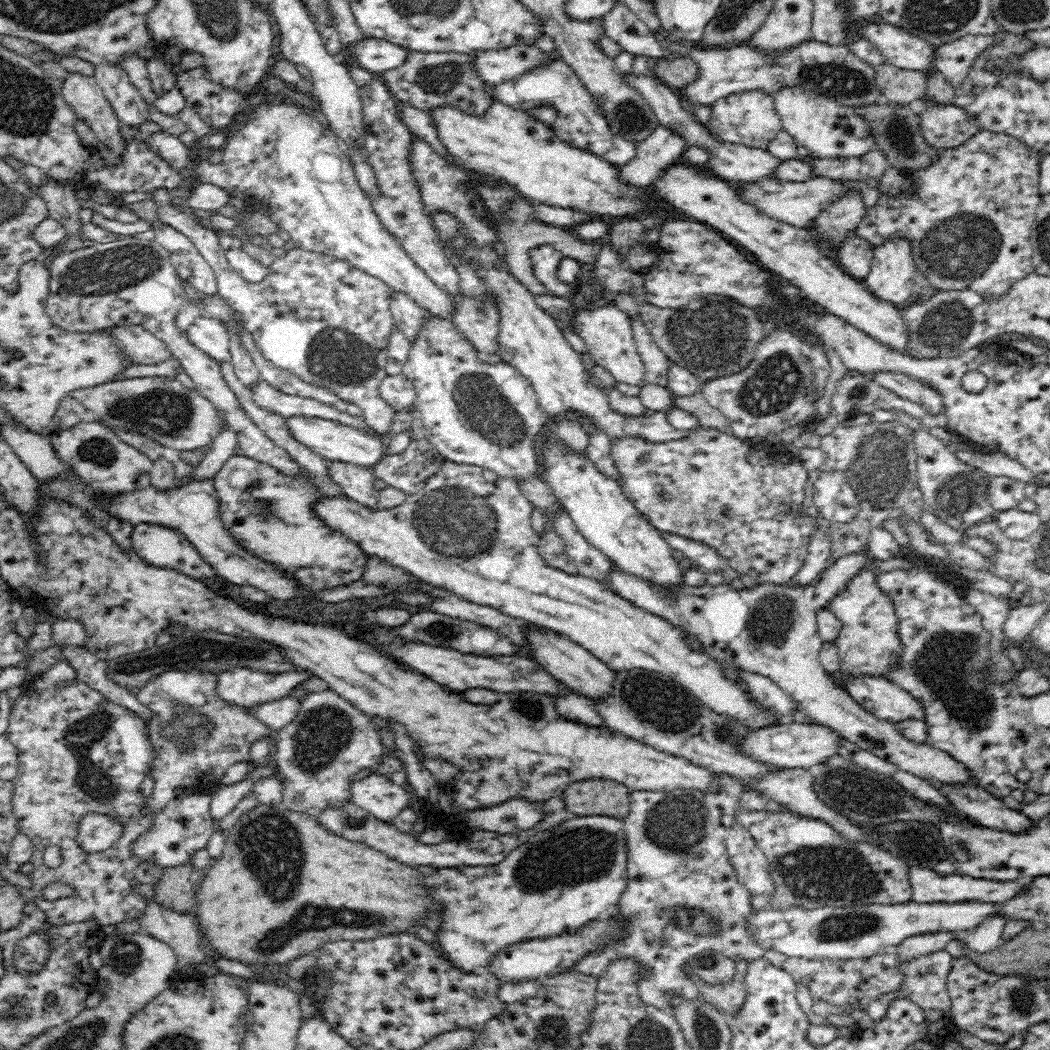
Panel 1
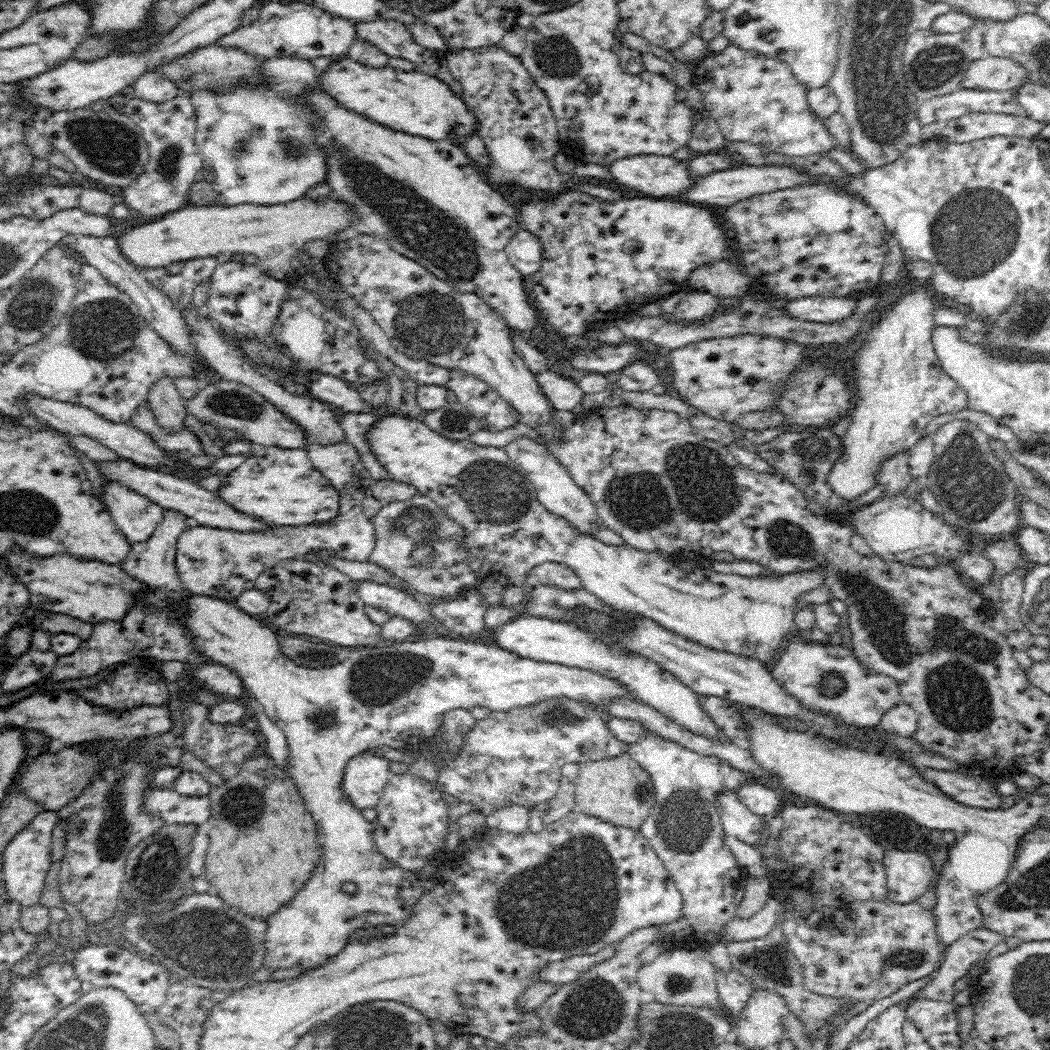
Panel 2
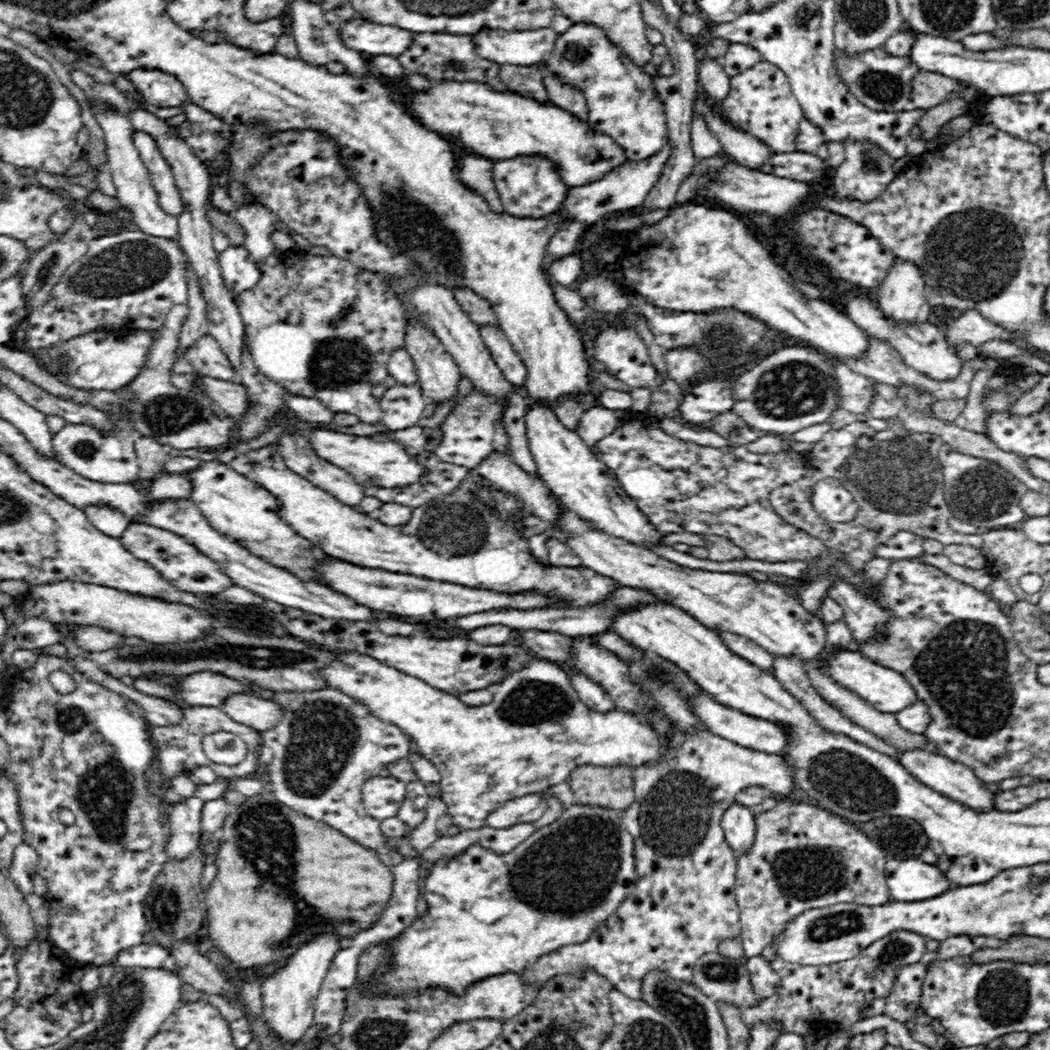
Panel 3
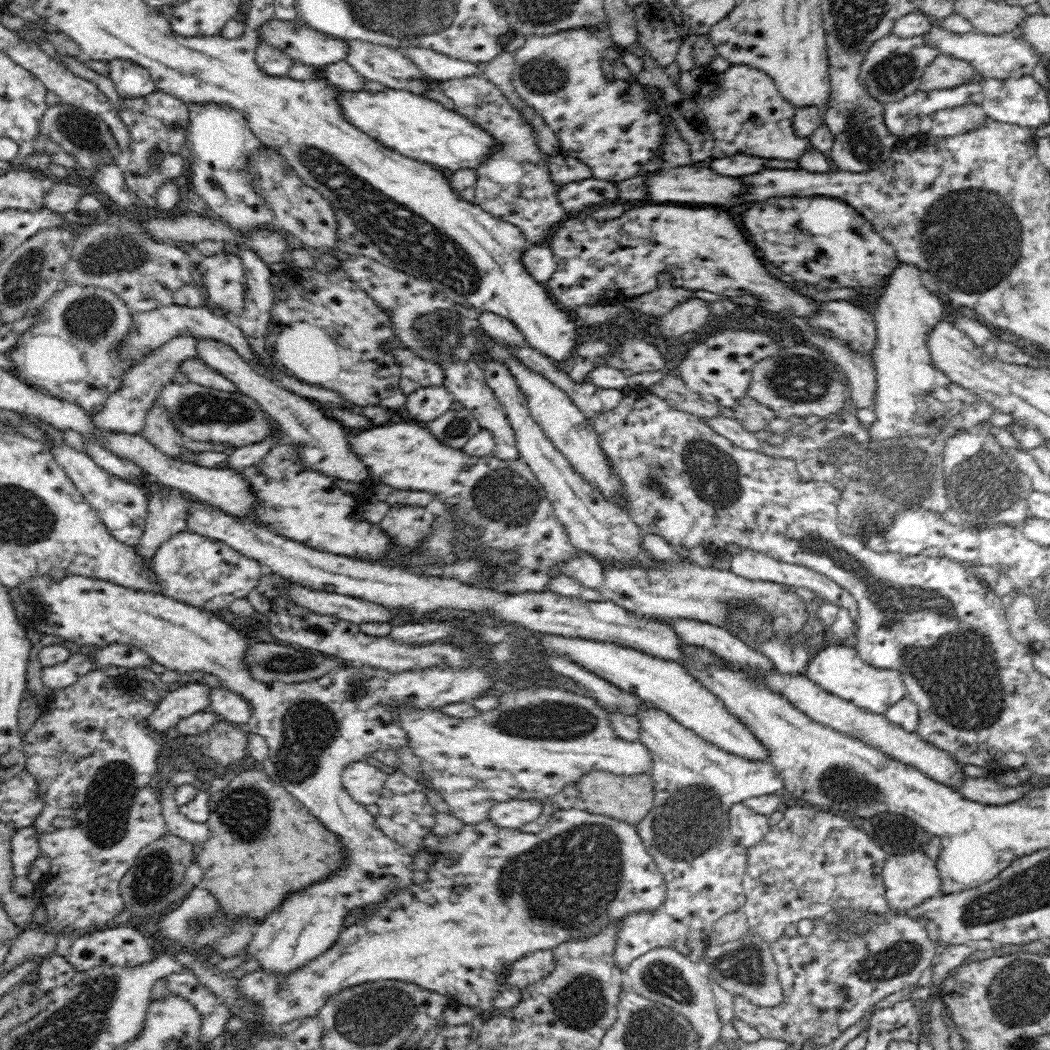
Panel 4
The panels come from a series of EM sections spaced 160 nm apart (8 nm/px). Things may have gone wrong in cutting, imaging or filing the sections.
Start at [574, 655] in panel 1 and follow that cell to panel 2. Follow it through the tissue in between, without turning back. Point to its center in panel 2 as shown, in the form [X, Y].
[686, 830]

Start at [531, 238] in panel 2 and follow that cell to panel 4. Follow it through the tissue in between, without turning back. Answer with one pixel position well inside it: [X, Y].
[542, 264]

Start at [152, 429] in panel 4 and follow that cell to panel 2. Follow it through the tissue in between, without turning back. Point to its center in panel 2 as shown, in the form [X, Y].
[164, 400]

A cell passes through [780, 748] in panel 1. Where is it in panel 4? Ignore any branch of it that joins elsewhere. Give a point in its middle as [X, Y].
[663, 684]

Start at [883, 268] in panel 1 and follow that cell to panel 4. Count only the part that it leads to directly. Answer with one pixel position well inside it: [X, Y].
[915, 400]

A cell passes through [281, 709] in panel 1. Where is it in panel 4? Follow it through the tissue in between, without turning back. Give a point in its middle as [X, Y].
[228, 706]

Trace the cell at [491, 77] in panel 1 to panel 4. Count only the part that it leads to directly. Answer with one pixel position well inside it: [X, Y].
[436, 65]

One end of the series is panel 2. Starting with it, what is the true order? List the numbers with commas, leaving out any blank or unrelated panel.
2, 4, 3, 1

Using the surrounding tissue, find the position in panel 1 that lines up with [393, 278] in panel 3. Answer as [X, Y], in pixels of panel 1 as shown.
[385, 274]

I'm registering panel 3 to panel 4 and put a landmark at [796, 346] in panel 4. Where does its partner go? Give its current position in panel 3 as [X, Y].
[802, 359]

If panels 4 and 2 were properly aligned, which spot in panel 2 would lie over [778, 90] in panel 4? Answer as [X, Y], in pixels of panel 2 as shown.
[786, 88]

